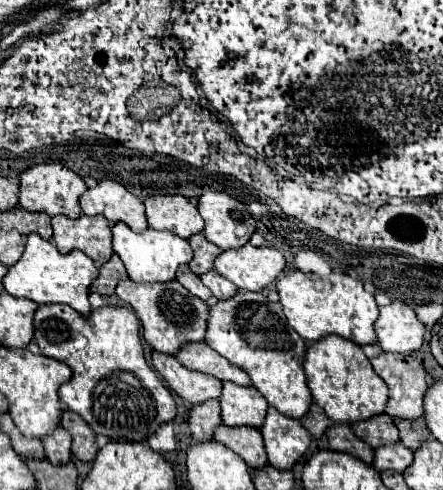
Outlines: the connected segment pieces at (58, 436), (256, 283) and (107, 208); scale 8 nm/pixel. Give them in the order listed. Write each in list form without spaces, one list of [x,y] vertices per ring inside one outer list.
[[[58,425],[50,435],[46,435],[42,439],[42,445],[44,445],[44,453],[46,453],[46,459],[50,463],[66,463],[72,459],[72,453],[70,453],[70,443],[72,443],[72,437],[70,433]]]
[[[244,247],[226,249],[216,257],[214,269],[230,279],[238,289],[262,291],[268,287],[284,269],[284,255],[272,247]]]
[[[104,179],[84,191],[84,195],[80,195],[80,207],[84,215],[104,215],[110,223],[124,221],[136,233],[148,227],[142,201],[112,179]]]

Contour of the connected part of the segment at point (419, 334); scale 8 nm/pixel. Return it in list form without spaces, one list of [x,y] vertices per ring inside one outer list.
[[[392,301],[386,307],[380,307],[380,315],[374,323],[376,345],[382,351],[394,353],[412,353],[422,347],[424,325],[418,321],[412,307],[402,301]]]

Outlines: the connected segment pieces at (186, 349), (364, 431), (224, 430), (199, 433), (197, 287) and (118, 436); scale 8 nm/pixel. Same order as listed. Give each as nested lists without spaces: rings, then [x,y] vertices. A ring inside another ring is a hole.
[[[186,343],[176,353],[176,359],[188,369],[210,373],[210,375],[218,377],[220,381],[232,381],[238,385],[252,385],[250,377],[240,367],[232,365],[228,359],[218,355],[206,343]]]
[[[386,413],[374,415],[372,419],[366,419],[362,423],[350,423],[350,427],[370,447],[380,447],[384,443],[398,441],[398,429]]]
[[[222,423],[220,427],[216,427],[214,439],[228,445],[252,469],[262,467],[262,465],[268,463],[264,443],[262,443],[262,435],[260,435],[258,429],[252,429],[252,427],[228,427],[228,425]]]
[[[208,399],[208,403],[198,403],[190,409],[188,415],[188,427],[192,431],[192,437],[196,441],[208,441],[212,439],[212,431],[216,425],[220,425],[220,405],[218,401]]]
[[[184,265],[184,267],[178,267],[178,271],[176,271],[176,279],[192,293],[192,295],[196,295],[196,297],[200,297],[202,301],[208,301],[210,297],[212,297],[212,293],[208,291],[208,287],[204,287],[202,285],[202,281],[200,281],[200,277],[198,275],[194,275],[190,269],[188,269],[188,265]]]
[[[40,305],[34,313],[34,341],[38,343],[42,355],[64,361],[72,369],[70,381],[60,385],[60,401],[78,413],[96,433],[116,441],[144,441],[158,429],[160,423],[174,419],[176,403],[156,371],[144,359],[140,323],[130,309],[98,307],[90,311],[88,319],[80,319],[80,315],[76,315],[76,311],[68,305]]]

